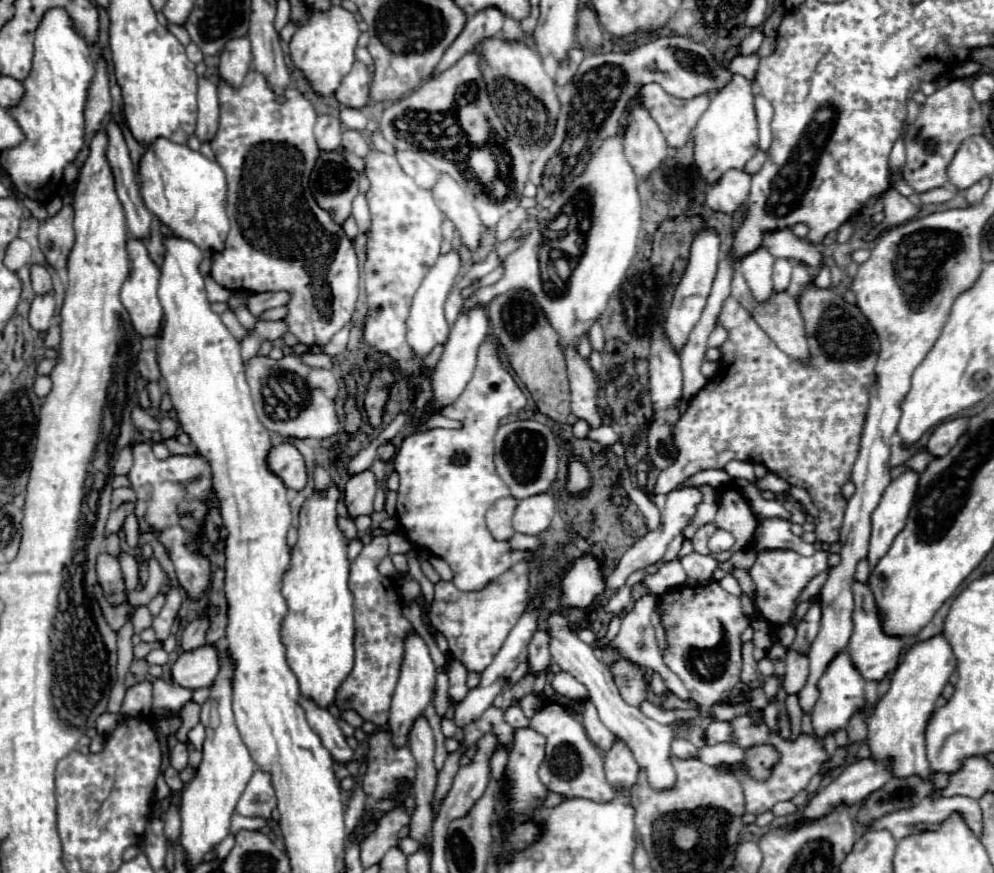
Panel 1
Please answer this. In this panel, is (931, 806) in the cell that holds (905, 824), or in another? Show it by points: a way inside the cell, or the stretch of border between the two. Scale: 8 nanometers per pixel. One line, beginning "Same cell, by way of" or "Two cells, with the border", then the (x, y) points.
Same cell, by way of (916, 818)

